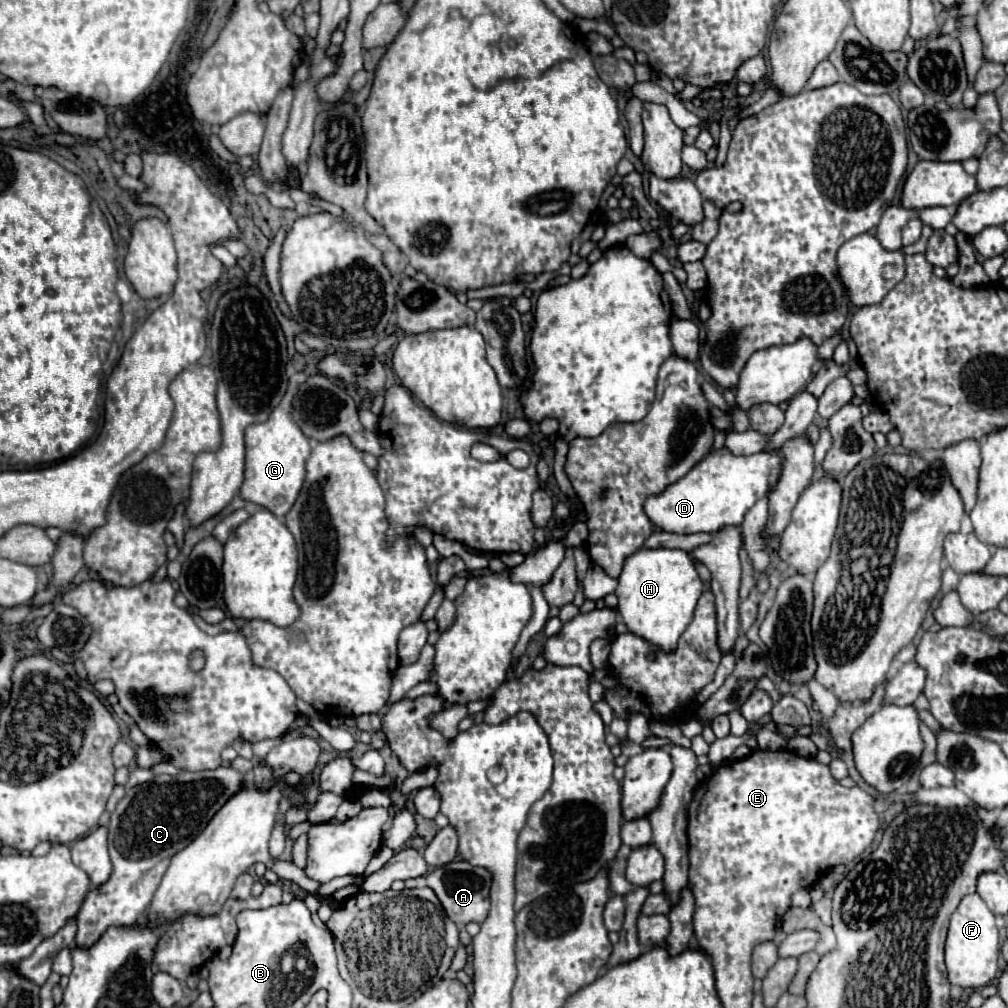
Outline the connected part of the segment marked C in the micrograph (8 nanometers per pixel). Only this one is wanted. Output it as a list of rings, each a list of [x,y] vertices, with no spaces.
[[[215,768],[215,770],[203,770],[203,772],[179,772],[177,776],[159,774],[151,782],[145,782],[137,788],[129,788],[125,798],[119,800],[115,812],[111,814],[109,822],[109,856],[113,862],[113,872],[109,880],[97,888],[93,888],[85,902],[81,904],[81,910],[77,914],[77,938],[75,944],[81,948],[91,946],[109,926],[131,926],[135,924],[151,904],[155,890],[159,888],[159,882],[169,866],[169,860],[183,850],[189,842],[197,838],[197,834],[207,826],[207,822],[215,816],[215,812],[243,786],[245,776],[233,768]]]

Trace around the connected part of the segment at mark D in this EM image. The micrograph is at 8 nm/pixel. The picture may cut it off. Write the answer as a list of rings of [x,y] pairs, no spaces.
[[[727,448],[715,450],[697,468],[691,468],[677,484],[665,488],[657,496],[645,500],[645,514],[657,528],[673,534],[717,532],[729,524],[739,526],[745,512],[767,492],[779,478],[781,458],[779,452],[757,452],[751,456],[733,456]]]

